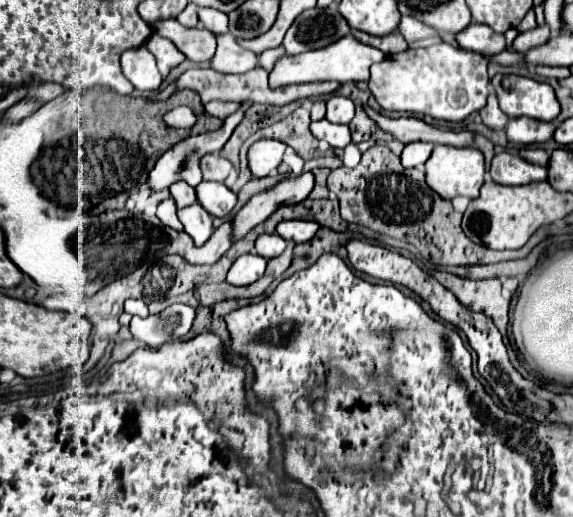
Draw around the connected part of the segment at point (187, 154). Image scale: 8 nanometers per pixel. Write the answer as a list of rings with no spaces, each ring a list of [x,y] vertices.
[[[243,104],[243,108],[241,108],[241,110],[237,110],[237,112],[233,112],[231,116],[227,116],[227,118],[225,118],[225,122],[223,122],[223,126],[221,126],[219,130],[205,132],[205,134],[197,134],[197,136],[189,136],[189,138],[181,140],[179,144],[175,144],[173,148],[169,148],[169,150],[167,150],[167,152],[157,160],[155,168],[151,170],[147,186],[149,186],[153,192],[165,190],[165,188],[169,188],[173,182],[181,182],[181,180],[183,180],[183,182],[187,182],[189,186],[197,186],[197,184],[203,180],[203,172],[201,172],[201,158],[203,158],[205,154],[219,152],[219,150],[225,146],[225,142],[231,138],[233,130],[235,130],[235,126],[241,122],[243,112],[247,110],[247,106],[249,106],[249,104]]]

